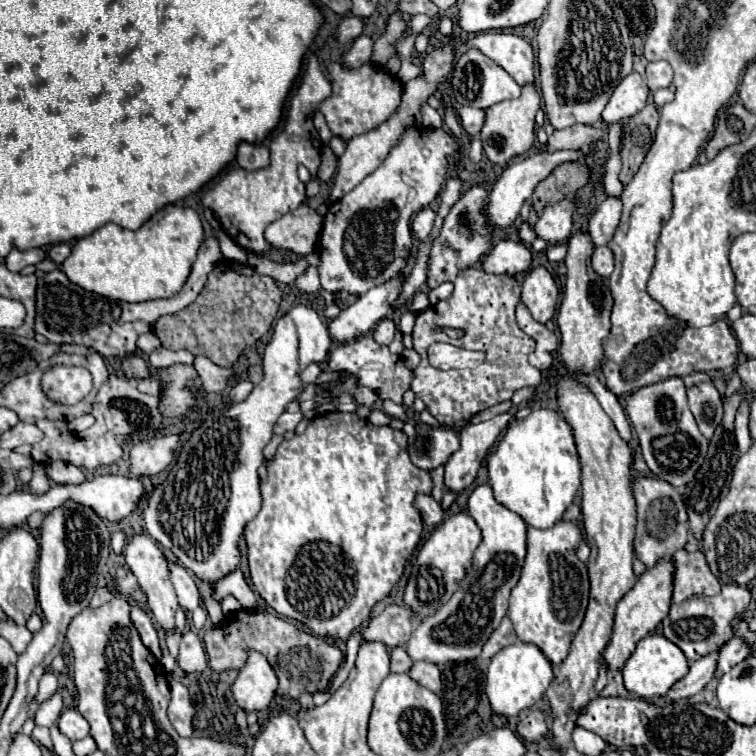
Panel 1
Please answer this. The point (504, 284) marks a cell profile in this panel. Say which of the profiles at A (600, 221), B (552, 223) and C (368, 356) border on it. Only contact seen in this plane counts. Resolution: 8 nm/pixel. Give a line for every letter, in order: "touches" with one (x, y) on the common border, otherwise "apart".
A: apart
B: apart
C: touches (412, 379)

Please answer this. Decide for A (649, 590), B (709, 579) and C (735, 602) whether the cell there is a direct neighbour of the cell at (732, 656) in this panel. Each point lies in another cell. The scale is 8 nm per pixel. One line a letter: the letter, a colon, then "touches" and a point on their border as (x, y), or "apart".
A: apart
B: apart
C: touches (727, 642)

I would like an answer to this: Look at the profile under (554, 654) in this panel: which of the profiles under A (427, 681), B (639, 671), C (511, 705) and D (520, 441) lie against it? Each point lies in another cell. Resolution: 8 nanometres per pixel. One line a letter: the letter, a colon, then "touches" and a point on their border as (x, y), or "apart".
A: apart
B: apart
C: touches (539, 649)
D: touches (545, 528)

